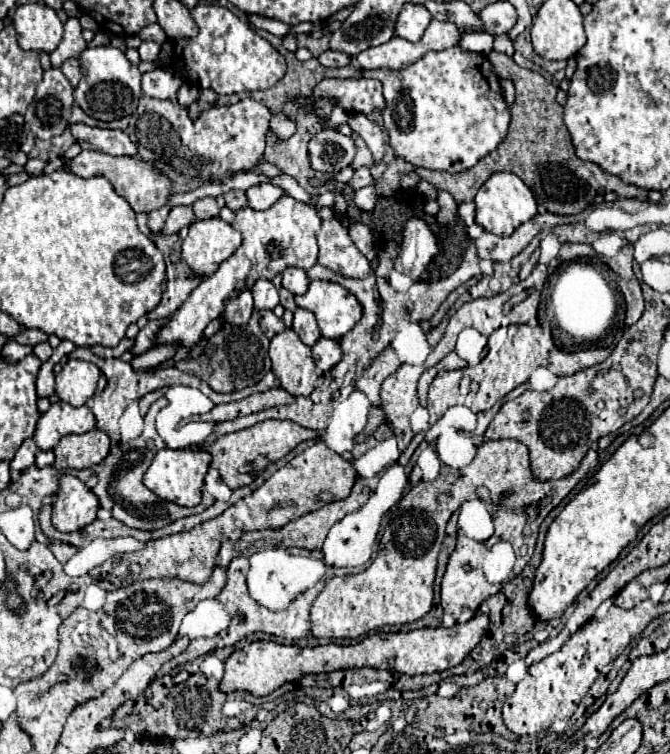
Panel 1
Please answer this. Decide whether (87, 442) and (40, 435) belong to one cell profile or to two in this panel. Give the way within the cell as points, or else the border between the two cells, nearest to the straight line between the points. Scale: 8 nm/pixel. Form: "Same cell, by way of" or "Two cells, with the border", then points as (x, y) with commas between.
Two cells, with the border (52, 450), (62, 437), (66, 435), (81, 435), (96, 428)

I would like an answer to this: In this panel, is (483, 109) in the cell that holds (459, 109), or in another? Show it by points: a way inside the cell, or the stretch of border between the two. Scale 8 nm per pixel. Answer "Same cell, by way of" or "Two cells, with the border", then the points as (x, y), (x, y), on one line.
Same cell, by way of (468, 111)

